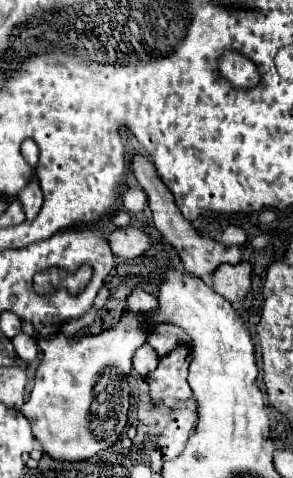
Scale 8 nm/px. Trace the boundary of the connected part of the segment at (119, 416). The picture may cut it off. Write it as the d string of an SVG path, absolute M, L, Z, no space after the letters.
M124 313L120 323L100 335L66 339L56 335L42 339L44 359L36 371L36 383L20 409L32 425L34 437L56 461L84 461L112 447L126 427L128 375L132 355L146 343L140 313Z

